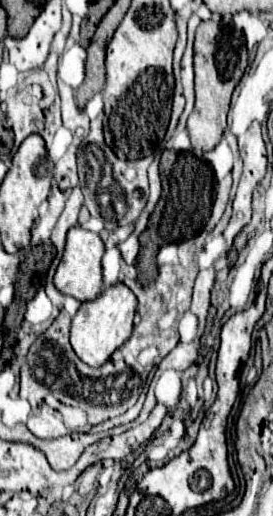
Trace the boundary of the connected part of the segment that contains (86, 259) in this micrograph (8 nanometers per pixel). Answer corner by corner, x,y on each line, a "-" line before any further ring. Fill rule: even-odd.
73,226
67,232
67,242
65,242
65,252
61,258
61,264
55,272
55,288
67,296
73,296
81,302
97,298
101,292
101,256
103,256
103,240
99,234
93,234
81,226

